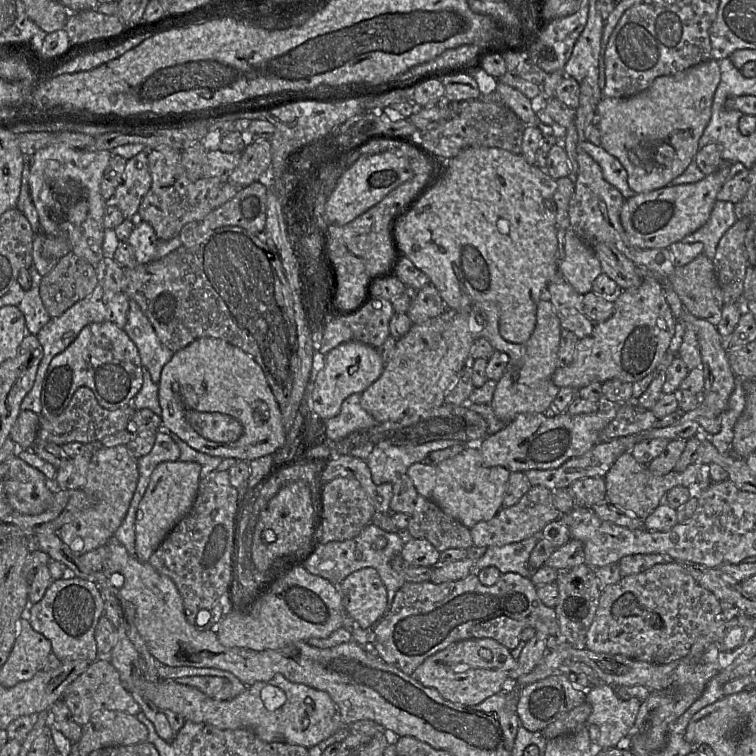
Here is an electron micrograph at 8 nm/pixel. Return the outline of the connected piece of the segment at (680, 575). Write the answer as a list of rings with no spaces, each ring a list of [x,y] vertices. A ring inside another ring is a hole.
[[[669,561],[665,564],[655,565],[639,574],[622,577],[617,583],[609,585],[601,591],[595,616],[586,634],[585,648],[600,654],[623,655],[631,659],[649,663],[668,664],[676,660],[679,661],[685,657],[698,638],[708,633],[709,628],[721,617],[721,613],[722,602],[713,593],[701,587],[678,562]]]

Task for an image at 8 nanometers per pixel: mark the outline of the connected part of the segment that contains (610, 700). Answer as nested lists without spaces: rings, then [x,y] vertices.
[[[599,682],[586,690],[586,702],[592,708],[587,726],[597,725],[600,729],[595,749],[619,747],[633,733],[641,706],[641,701],[637,698],[621,700],[614,687]]]

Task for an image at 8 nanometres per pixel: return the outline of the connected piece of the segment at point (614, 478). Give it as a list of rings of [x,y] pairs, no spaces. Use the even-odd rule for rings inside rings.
[[[631,452],[622,454],[607,474],[604,476],[607,502],[618,507],[631,511],[637,517],[644,519],[651,514],[662,502],[672,488],[683,486],[692,489],[693,493],[698,492],[698,473],[701,469],[699,463],[689,465],[684,471],[675,470],[663,476],[652,474],[647,465],[638,463]]]

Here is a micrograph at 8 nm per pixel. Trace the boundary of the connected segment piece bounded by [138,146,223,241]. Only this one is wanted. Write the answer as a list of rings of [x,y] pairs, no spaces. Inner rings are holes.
[[[158,146],[148,150],[152,183],[139,205],[138,214],[143,221],[153,227],[159,241],[167,241],[179,236],[186,224],[206,217],[212,211],[210,200],[217,196],[223,184],[216,177],[190,180],[182,164],[181,155],[180,150],[169,146]]]

